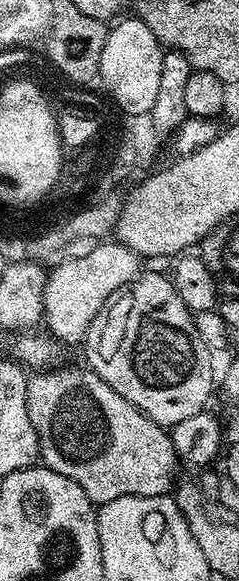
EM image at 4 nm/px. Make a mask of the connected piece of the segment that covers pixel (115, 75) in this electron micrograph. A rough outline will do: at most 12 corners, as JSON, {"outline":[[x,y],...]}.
{"outline":[[140,17],[110,28],[100,84],[122,114],[152,114],[166,50]]}

